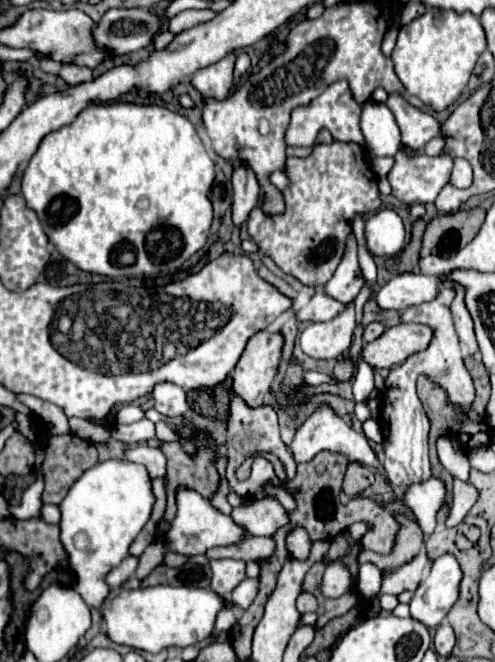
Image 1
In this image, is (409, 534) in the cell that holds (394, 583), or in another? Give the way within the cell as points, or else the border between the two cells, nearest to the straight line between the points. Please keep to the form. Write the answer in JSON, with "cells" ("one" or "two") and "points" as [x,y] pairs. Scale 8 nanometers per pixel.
{"cells":"two","points":[[383,574],[393,573],[393,570],[398,570],[402,565],[405,565],[405,562],[412,561],[414,557],[417,557],[417,554],[424,551]]}

